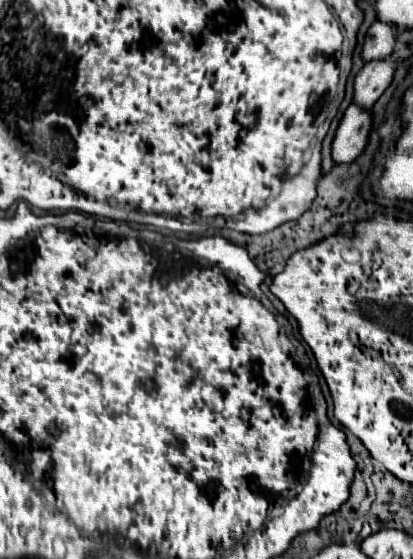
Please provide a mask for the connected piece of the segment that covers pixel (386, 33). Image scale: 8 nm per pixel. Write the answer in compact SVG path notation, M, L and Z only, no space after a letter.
M380 21L372 23L372 27L368 29L368 35L364 39L364 45L362 45L364 63L382 61L382 59L390 57L394 51L394 41L396 41L396 33L390 25L380 23Z

